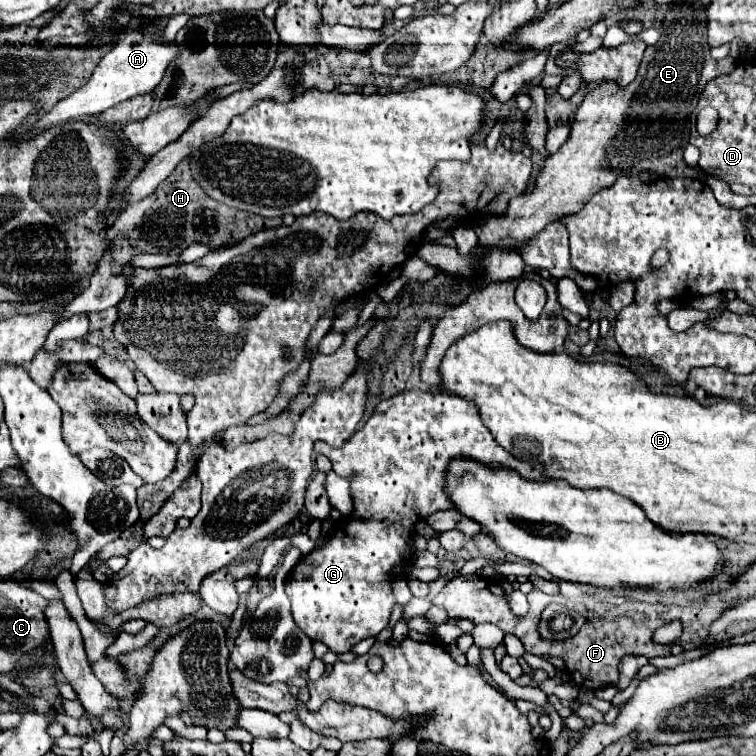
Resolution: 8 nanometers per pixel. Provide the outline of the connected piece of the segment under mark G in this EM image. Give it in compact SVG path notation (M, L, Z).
M406 389L390 399L380 401L366 425L360 427L342 447L330 447L328 443L316 441L314 451L326 455L332 461L332 471L336 475L348 477L350 473L356 473L350 483L354 509L348 517L344 517L344 521L338 519L334 523L334 531L326 535L322 547L314 549L298 561L298 565L290 573L290 579L300 577L300 589L288 583L286 593L292 601L292 617L296 625L314 641L322 641L330 651L338 655L352 651L358 641L376 637L382 629L388 627L390 611L396 603L390 581L400 577L398 571L404 571L408 563L414 563L414 525L418 521L424 521L438 509L454 509L452 499L444 491L448 467L454 459L466 457L484 465L510 467L528 481L546 479L542 463L522 461L508 453L500 443L496 443L494 435L482 423L478 407L472 401L422 389Z

